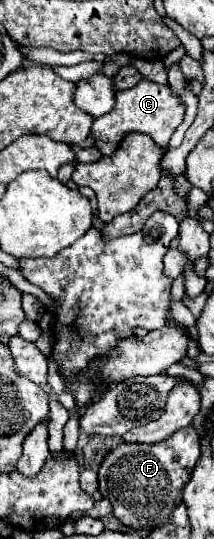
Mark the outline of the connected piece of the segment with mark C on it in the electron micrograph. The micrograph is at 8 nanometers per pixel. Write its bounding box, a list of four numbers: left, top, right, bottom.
[91,79,185,155]

